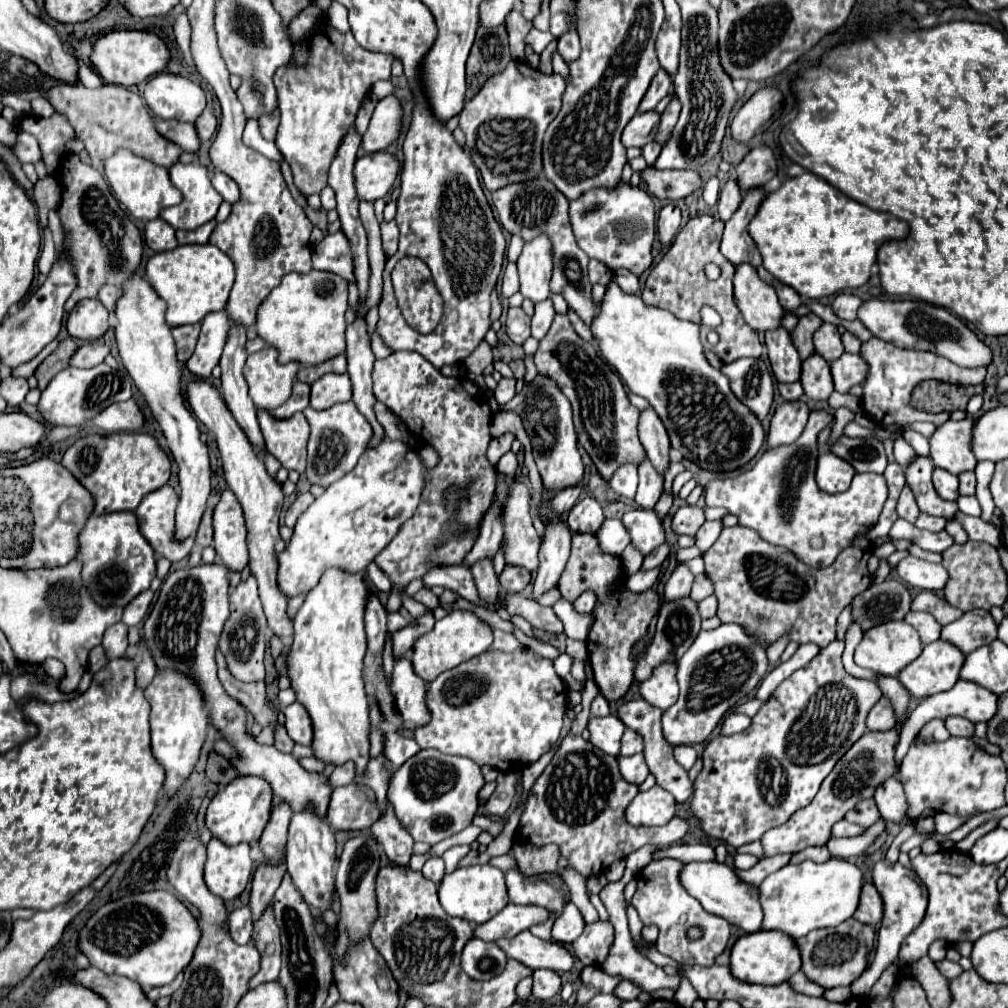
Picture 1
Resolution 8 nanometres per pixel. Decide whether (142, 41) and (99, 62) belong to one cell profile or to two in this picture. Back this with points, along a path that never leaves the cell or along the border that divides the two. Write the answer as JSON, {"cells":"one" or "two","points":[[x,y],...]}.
{"cells":"one","points":[[123,50]]}

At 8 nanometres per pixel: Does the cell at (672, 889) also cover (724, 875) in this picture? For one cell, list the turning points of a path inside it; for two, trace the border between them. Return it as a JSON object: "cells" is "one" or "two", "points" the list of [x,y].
{"cells":"two","points":[[685,863],[679,875],[679,881],[684,886],[684,890],[690,896],[696,898],[710,914],[721,916],[733,927]]}

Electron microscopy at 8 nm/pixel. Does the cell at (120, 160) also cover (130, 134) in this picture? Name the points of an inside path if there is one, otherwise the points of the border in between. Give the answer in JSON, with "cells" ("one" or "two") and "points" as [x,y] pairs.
{"cells":"two","points":[[101,163],[114,154],[117,149],[127,148],[131,150],[131,153],[169,169]]}

